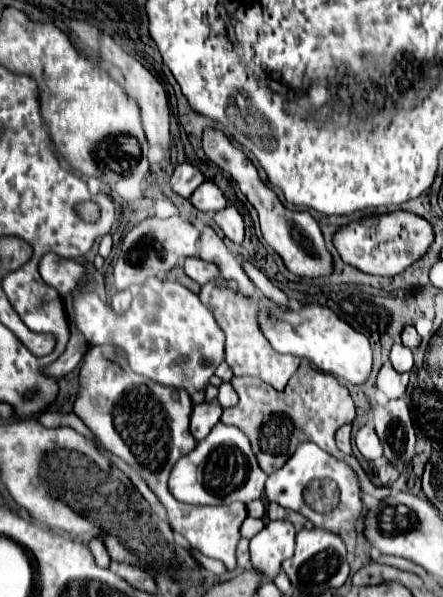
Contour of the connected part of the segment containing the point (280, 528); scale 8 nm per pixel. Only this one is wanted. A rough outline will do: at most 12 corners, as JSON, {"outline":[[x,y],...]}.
{"outline":[[269,521],[251,539],[251,567],[271,581],[293,557],[295,527]]}

